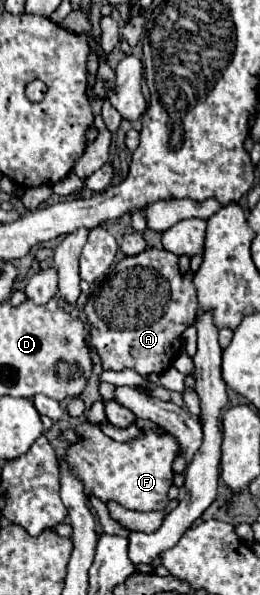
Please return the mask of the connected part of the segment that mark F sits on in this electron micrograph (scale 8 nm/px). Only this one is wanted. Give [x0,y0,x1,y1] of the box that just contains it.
[67,424,179,510]

